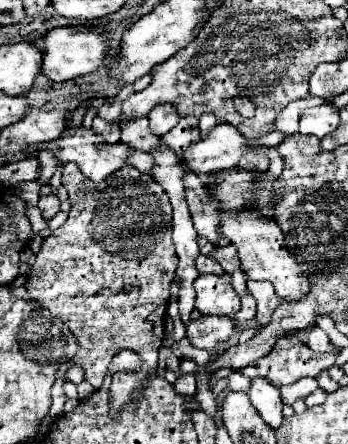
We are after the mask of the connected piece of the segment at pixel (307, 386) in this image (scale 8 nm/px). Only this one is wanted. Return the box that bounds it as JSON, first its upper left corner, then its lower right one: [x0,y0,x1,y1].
[281,377,319,405]

